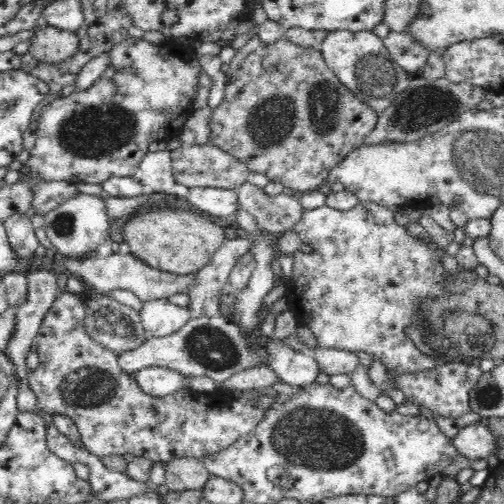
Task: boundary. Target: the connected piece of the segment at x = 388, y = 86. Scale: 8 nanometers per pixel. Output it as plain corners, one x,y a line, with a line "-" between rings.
330,30
320,49
327,67
339,78
339,82
378,114
392,106
396,97
408,88
408,72
390,58
382,37
376,36
373,30

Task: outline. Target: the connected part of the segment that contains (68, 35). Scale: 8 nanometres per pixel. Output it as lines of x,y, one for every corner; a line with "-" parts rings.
41,23
31,36
29,52
40,62
60,64
73,55
79,45
77,33

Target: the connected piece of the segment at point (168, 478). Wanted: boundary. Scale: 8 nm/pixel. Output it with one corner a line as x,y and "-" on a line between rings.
196,457
175,458
164,464
165,484
170,491
201,490
211,474
203,459

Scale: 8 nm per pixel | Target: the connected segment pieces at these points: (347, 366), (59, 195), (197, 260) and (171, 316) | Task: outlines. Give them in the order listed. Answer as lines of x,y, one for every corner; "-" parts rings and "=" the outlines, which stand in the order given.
316,347
312,352
319,365
319,372
327,376
333,374
352,374
360,365
360,358
354,352
=
36,177
31,184
33,201
31,206
40,215
47,214
64,204
64,202
78,196
80,190
74,179
46,181
=
174,206
174,208
157,207
140,210
131,216
124,226
124,242
130,245
133,256
150,267
156,267
171,274
188,275
198,273
207,266
214,254
227,240
224,230
208,222
202,213
184,212
194,210
191,206
=
152,300
143,303
138,312
140,323
145,329
145,338
168,336
180,330
190,320
190,311
186,307
172,304
168,300

